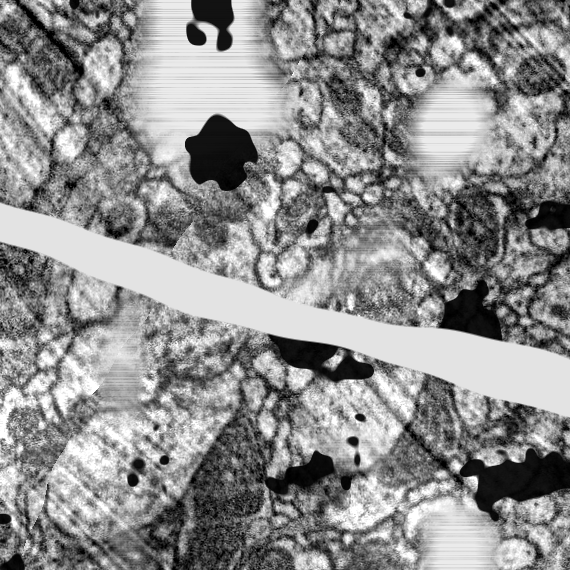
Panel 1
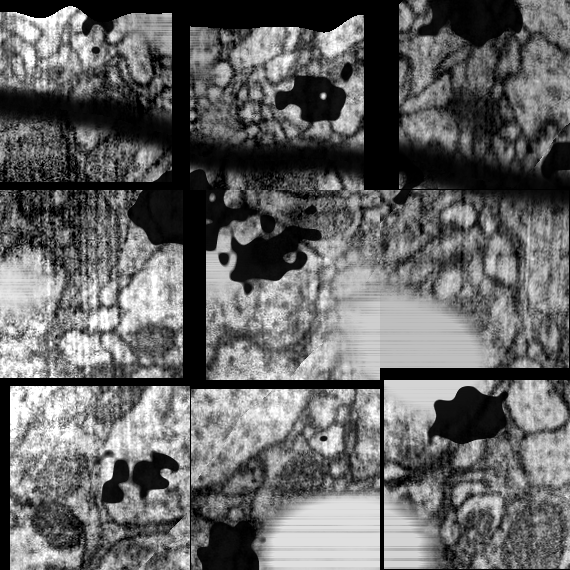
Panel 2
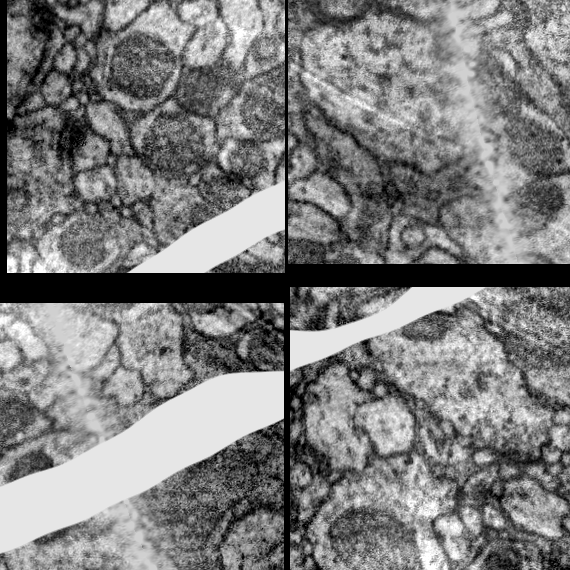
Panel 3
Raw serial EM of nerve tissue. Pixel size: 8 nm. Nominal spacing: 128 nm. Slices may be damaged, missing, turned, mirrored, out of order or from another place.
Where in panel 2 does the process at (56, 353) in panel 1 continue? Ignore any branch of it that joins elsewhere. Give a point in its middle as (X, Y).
(108, 296)

